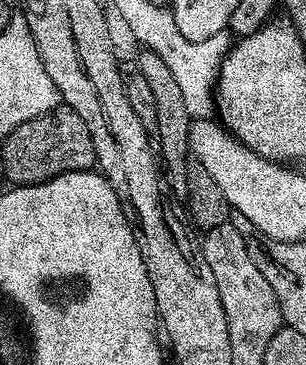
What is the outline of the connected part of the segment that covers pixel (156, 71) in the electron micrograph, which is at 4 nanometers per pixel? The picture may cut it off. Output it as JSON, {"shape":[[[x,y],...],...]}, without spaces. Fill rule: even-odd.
{"shape":[[[142,50],[139,51],[139,53],[139,56],[136,56],[136,63],[140,66],[140,74],[144,74],[144,79],[146,79],[148,86],[150,87],[150,89],[152,89],[152,98],[156,98],[156,130],[158,131],[158,135],[156,137],[156,152],[160,157],[160,167],[164,173],[164,180],[168,185],[169,191],[173,193],[175,197],[184,198],[188,192],[188,178],[190,177],[188,169],[192,164],[192,157],[190,154],[190,125],[192,123],[192,118],[188,114],[188,110],[184,110],[184,98],[180,95],[180,86],[176,86],[176,82],[172,78],[172,72],[168,70],[168,66],[164,66],[164,60],[156,55],[155,52],[147,52],[145,50]]]}

